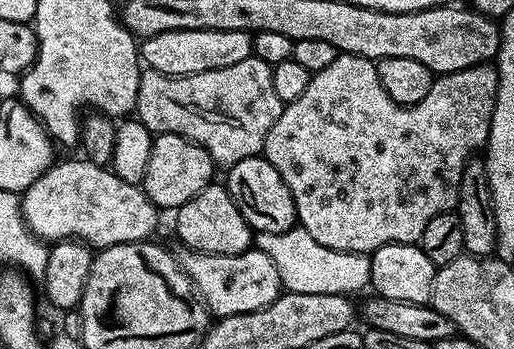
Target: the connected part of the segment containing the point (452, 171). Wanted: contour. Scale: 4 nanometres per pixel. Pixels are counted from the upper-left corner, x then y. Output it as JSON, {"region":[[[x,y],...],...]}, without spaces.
{"region":[[[340,53],[329,69],[312,74],[301,97],[284,106],[262,154],[293,193],[298,226],[319,245],[366,256],[390,243],[418,244],[425,225],[458,204],[463,170],[487,146],[498,84],[498,70],[482,63],[438,76],[425,101],[402,107],[385,93],[372,60]]]}

